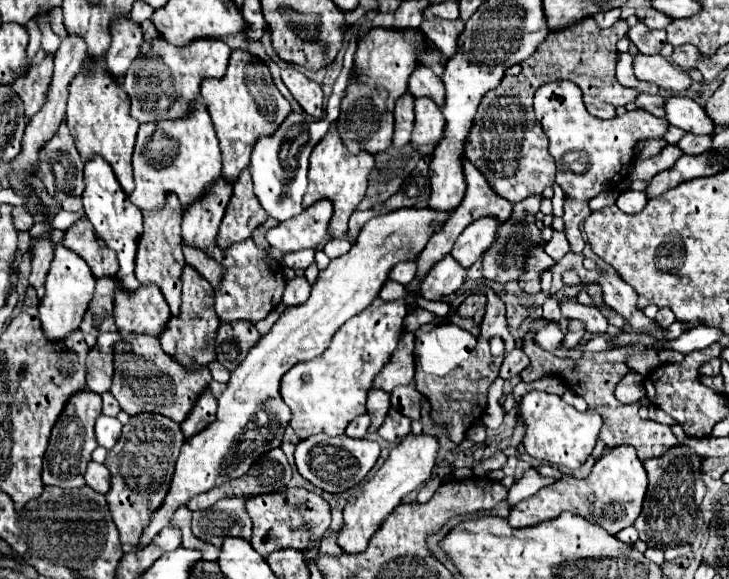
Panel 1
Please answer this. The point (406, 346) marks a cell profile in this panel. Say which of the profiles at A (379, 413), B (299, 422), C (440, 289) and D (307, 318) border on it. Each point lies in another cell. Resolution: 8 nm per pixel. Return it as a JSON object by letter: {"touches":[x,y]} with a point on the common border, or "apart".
{"A":{"touches":[381,389]},"B":{"touches":[389,359]},"C":"apart","D":"apart"}

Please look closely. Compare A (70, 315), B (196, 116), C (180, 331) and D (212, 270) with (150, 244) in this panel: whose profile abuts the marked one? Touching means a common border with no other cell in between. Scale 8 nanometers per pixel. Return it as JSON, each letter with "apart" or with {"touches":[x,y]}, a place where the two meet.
{"A":"apart","B":{"touches":[164,202]},"C":{"touches":[181,290]},"D":{"touches":[182,253]}}

